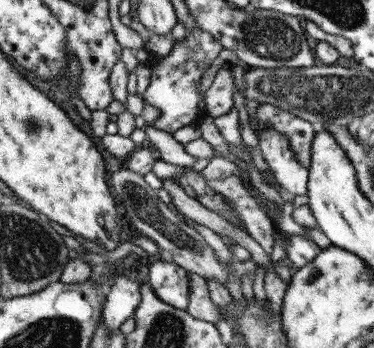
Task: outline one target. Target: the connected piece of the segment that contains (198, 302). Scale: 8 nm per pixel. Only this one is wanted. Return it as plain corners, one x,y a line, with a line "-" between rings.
189,271
189,285
191,288
191,297
186,309
189,314
197,319
219,323
221,321
221,312
218,305
212,300
208,280
201,277
199,273

